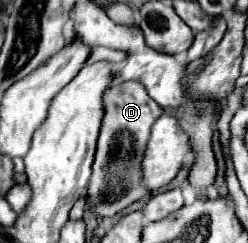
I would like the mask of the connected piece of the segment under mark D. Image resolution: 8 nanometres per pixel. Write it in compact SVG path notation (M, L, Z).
M135 81L111 85L111 91L107 91L107 99L103 99L103 103L107 105L107 113L103 115L103 127L97 139L93 177L87 187L87 197L91 209L97 215L107 217L145 197L147 189L141 183L141 157L149 139L151 123L161 115L161 109L147 95L145 87Z

